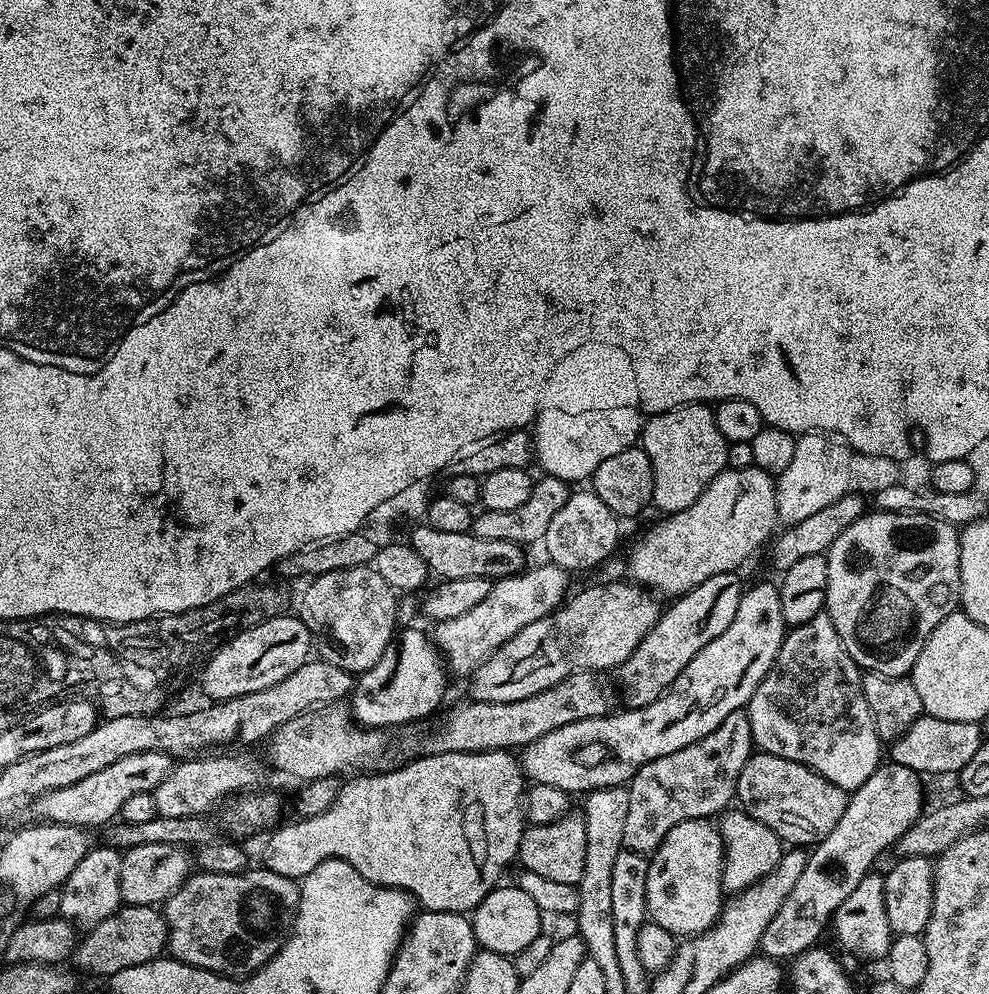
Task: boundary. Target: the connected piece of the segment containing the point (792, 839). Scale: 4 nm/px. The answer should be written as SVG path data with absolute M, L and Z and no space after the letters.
M757 751L751 756L736 780L735 799L738 804L740 800L739 807L762 822L762 826L770 826L770 830L774 830L781 841L792 846L811 845L817 838L827 834L842 818L848 798L849 793L834 786L834 782L798 762L778 758L769 752Z

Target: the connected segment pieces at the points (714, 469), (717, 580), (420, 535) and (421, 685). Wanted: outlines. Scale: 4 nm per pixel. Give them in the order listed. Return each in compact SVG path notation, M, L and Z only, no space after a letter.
M697 402L695 404L683 404L677 408L671 408L665 412L658 412L649 415L644 421L644 430L640 433L639 443L644 449L644 453L650 458L652 463L652 469L654 470L654 490L652 491L652 502L651 507L653 509L657 508L658 511L662 512L660 514L673 514L676 512L681 512L686 510L694 503L698 497L702 494L702 490L706 490L706 486L713 480L718 473L725 471L728 468L728 440L721 432L718 430L718 422L716 421L716 413L707 403Z
M736 572L714 574L714 578L706 578L706 582L697 588L677 595L673 599L676 601L663 609L656 625L636 647L631 658L618 669L625 686L632 688L633 705L649 704L658 699L674 682L674 678L678 678L678 674L690 666L690 658L694 658L702 646L714 642L714 638L718 638L718 634L722 634L722 630L734 622L738 602L746 587L745 581L740 581L738 577Z
M420 522L410 537L410 543L414 550L426 562L429 573L437 577L453 580L454 578L474 578L486 576L489 578L503 578L517 575L521 571L524 556L521 545L508 542L490 542L486 538L478 538L471 532L462 534L446 534L443 530L429 528L427 523Z
M416 628L406 629L400 636L398 658L392 662L391 655L385 653L372 668L361 673L350 696L350 712L353 719L363 727L370 730L384 726L398 726L414 720L420 720L430 715L442 700L444 688L438 679L438 662L440 663L435 647L429 642L427 633Z

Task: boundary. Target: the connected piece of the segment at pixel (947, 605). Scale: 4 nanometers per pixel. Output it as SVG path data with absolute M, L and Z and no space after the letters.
M913 510L911 512L882 512L873 511L874 514L867 516L861 514L834 542L829 546L826 553L828 557L828 577L826 578L826 598L824 607L826 615L834 622L834 630L838 630L838 638L842 638L842 646L854 658L854 662L862 670L886 674L887 676L907 677L911 673L914 662L918 654L922 654L922 646L926 646L926 638L946 618L950 613L957 611L960 604L960 532L947 520L940 519L939 515L927 514L923 516L923 511Z

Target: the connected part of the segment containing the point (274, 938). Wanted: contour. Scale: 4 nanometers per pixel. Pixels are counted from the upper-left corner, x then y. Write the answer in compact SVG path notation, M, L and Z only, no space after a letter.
M263 866L249 867L247 870L238 874L214 874L213 872L205 872L203 870L197 871L188 878L190 886L192 886L192 898L194 898L194 940L192 940L192 954L191 960L195 961L195 968L204 968L207 972L217 972L219 976L231 976L233 978L247 978L252 973L257 972L263 964L269 962L280 953L280 948L286 941L290 933L293 931L296 923L296 907L300 904L300 884L295 880L286 878L282 874L271 872L269 868Z

